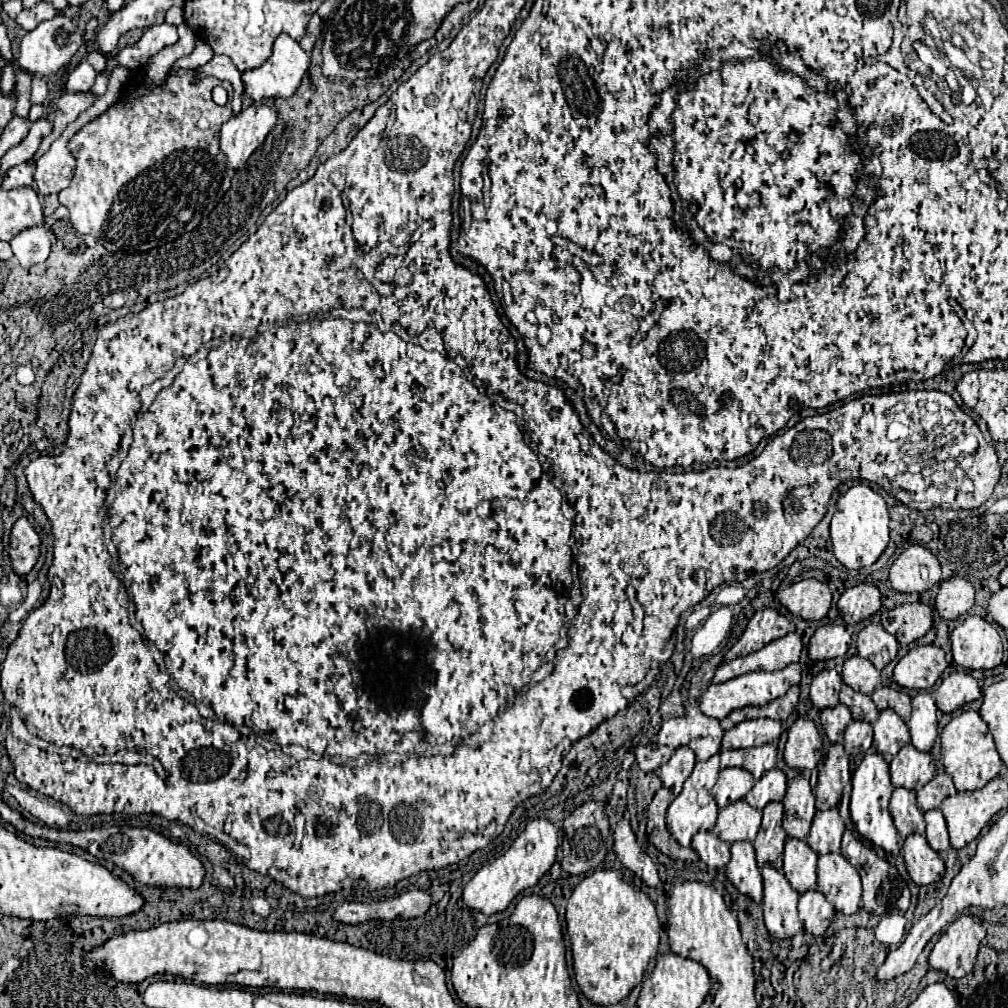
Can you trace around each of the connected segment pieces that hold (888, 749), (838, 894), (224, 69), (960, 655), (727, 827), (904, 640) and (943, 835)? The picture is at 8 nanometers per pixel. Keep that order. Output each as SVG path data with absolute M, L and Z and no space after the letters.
M882 710L880 718L874 722L874 742L882 756L896 756L902 746L910 744L910 732L906 722L894 710Z
M830 852L818 858L818 890L822 890L836 912L844 916L860 910L860 872L840 852Z
M214 55L210 62L196 69L196 74L198 74L198 78L210 75L222 81L229 81L234 89L233 100L231 103L233 116L240 113L240 110L242 110L244 84L241 79L240 71L234 66L228 56Z
M966 616L952 634L954 662L968 670L988 670L1002 662L1002 638L998 630L980 616Z
M736 800L732 804L726 804L724 808L720 808L716 820L718 838L722 838L728 844L734 844L738 840L754 842L760 830L760 820L762 812L752 808L746 800Z
M924 602L902 604L882 612L882 626L896 636L900 644L910 644L922 638L934 624L932 608Z
M928 810L928 812L924 812L924 818L926 818L926 824L928 824L926 826L928 844L936 852L948 850L952 844L950 844L950 838L948 838L948 828L946 828L946 820L944 820L942 810Z

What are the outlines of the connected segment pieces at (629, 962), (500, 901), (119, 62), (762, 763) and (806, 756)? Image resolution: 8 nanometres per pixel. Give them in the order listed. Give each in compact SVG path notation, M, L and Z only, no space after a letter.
M596 870L574 888L566 906L566 930L572 944L576 982L584 996L598 1006L622 1002L630 990L642 982L644 970L648 968L650 958L656 956L660 942L660 922L654 902L640 888L626 882L624 874L618 870Z
M536 818L528 822L524 832L514 840L506 854L502 854L496 862L480 868L474 878L464 886L462 900L468 908L474 908L482 914L496 914L508 908L508 904L530 886L536 886L538 880L550 870L558 852L558 830L546 818Z
M156 24L144 32L144 36L124 50L118 52L114 60L108 60L108 72L112 72L116 66L128 66L130 70L136 70L144 66L156 52L160 52L166 46L172 46L178 40L176 26L170 24Z
M764 744L764 746L754 746L748 750L726 750L720 752L720 766L738 766L738 768L746 768L756 780L760 780L768 770L772 770L776 766L776 758L778 758L778 750L772 744Z
M798 718L788 730L784 762L790 768L812 770L822 758L822 738L812 720Z

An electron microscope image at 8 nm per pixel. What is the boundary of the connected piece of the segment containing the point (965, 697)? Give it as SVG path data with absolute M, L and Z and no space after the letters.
M952 672L942 680L942 684L934 690L936 706L942 712L954 712L966 702L972 702L980 696L978 682L968 672Z

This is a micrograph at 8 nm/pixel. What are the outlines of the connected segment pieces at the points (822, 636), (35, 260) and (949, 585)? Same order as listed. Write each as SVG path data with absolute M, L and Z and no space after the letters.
M826 624L814 632L810 638L808 654L812 660L830 660L836 656L844 656L846 650L850 648L850 632L846 626L836 626L836 624Z
M44 226L24 228L10 240L10 246L12 246L16 260L24 268L46 262L46 258L50 256L50 238L48 238L48 230Z
M954 576L940 582L938 596L936 596L936 612L942 618L956 620L958 616L966 614L974 604L974 588L966 578Z

